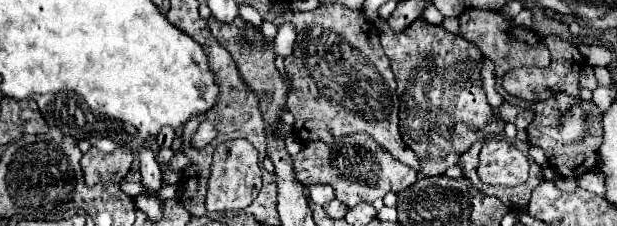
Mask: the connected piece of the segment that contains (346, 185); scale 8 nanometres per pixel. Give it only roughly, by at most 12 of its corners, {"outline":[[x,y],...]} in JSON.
{"outline":[[369,134],[307,142],[297,180],[373,204],[417,180]]}

